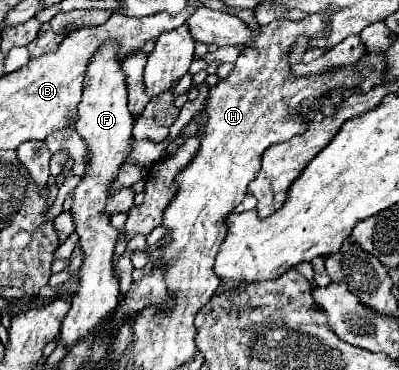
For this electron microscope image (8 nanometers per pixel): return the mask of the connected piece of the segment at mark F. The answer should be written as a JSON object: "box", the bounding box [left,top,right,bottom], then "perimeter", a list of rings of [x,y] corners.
{"box":[59,42,133,348],"perimeter":[[[107,42],[99,48],[99,52],[93,56],[93,60],[89,62],[87,68],[87,76],[85,76],[85,88],[83,88],[83,100],[79,104],[79,118],[75,122],[75,130],[79,132],[79,136],[85,140],[89,154],[87,154],[87,170],[81,178],[81,182],[77,184],[77,188],[73,190],[73,206],[71,206],[71,214],[73,214],[73,222],[75,222],[75,232],[79,236],[79,248],[83,252],[83,264],[79,268],[79,288],[75,290],[73,298],[71,298],[71,310],[67,312],[63,324],[61,324],[61,336],[59,342],[65,344],[67,348],[73,348],[77,344],[77,340],[81,338],[89,338],[89,332],[95,332],[97,324],[103,324],[107,320],[107,316],[113,312],[113,308],[119,304],[119,282],[113,270],[113,254],[115,254],[115,244],[117,244],[117,236],[119,230],[111,226],[111,214],[107,212],[107,200],[109,200],[109,188],[115,182],[123,162],[127,160],[129,152],[131,152],[131,128],[133,128],[133,116],[127,110],[127,88],[125,88],[125,74],[121,70],[121,64],[117,60],[117,44]]]}

